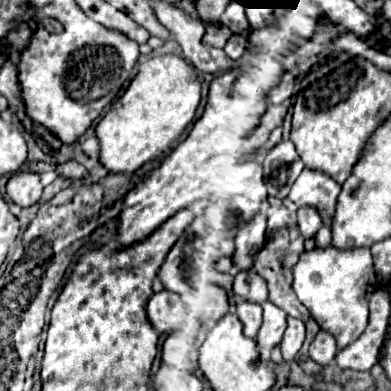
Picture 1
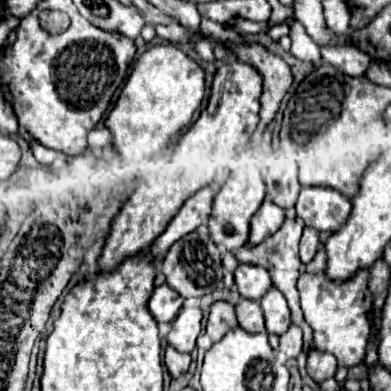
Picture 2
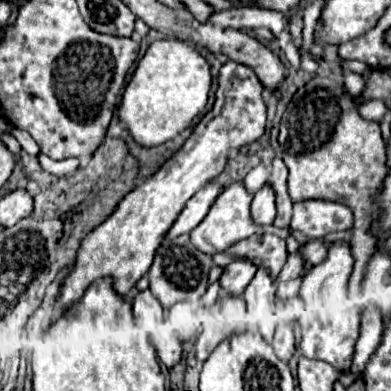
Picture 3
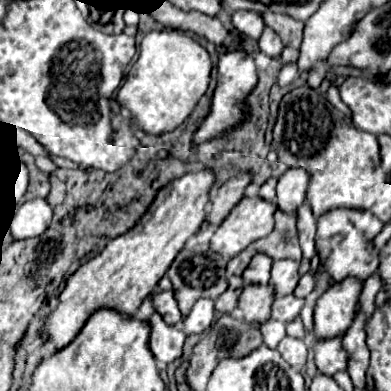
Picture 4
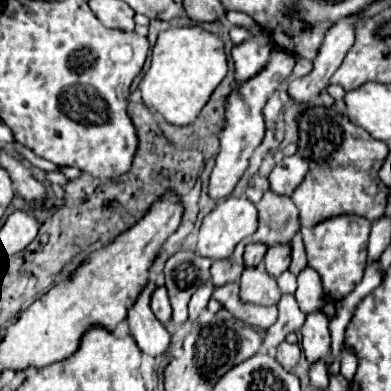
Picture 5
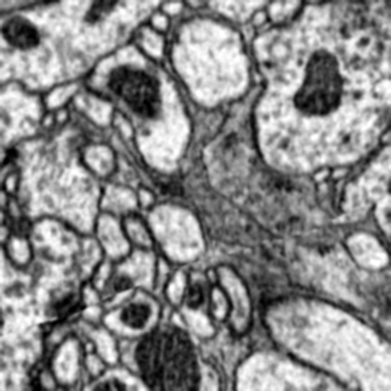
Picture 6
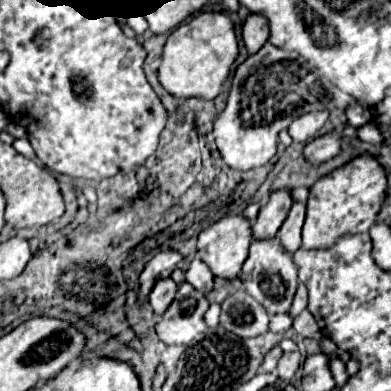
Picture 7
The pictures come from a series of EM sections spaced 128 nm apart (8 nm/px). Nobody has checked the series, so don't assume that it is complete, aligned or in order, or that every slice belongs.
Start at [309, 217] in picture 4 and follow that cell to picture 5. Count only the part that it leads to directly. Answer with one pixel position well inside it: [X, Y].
[299, 263]

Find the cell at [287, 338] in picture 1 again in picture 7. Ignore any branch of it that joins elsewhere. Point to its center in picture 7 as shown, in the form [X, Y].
[287, 367]

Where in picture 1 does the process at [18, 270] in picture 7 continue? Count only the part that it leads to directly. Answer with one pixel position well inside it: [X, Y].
[24, 189]

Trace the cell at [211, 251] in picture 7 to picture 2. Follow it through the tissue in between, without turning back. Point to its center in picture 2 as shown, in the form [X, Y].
[230, 224]

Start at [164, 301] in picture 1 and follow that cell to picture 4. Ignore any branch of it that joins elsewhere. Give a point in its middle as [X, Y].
[166, 303]

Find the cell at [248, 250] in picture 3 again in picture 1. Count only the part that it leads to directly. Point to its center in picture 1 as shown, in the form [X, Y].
[284, 245]

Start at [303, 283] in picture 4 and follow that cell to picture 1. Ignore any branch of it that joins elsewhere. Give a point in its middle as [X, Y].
[309, 223]

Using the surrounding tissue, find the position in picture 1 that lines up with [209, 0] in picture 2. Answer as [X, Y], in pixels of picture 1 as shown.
[213, 4]

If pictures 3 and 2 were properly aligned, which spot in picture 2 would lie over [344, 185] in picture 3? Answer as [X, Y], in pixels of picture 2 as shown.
[357, 181]

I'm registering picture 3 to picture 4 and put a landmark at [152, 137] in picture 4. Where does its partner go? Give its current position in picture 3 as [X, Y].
[157, 140]

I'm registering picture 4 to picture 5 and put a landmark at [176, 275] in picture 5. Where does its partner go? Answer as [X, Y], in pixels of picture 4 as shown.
[188, 277]

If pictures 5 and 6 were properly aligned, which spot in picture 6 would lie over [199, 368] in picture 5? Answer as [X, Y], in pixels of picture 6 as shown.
[182, 372]

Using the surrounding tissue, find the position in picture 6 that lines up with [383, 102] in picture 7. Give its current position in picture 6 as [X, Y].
[16, 98]

